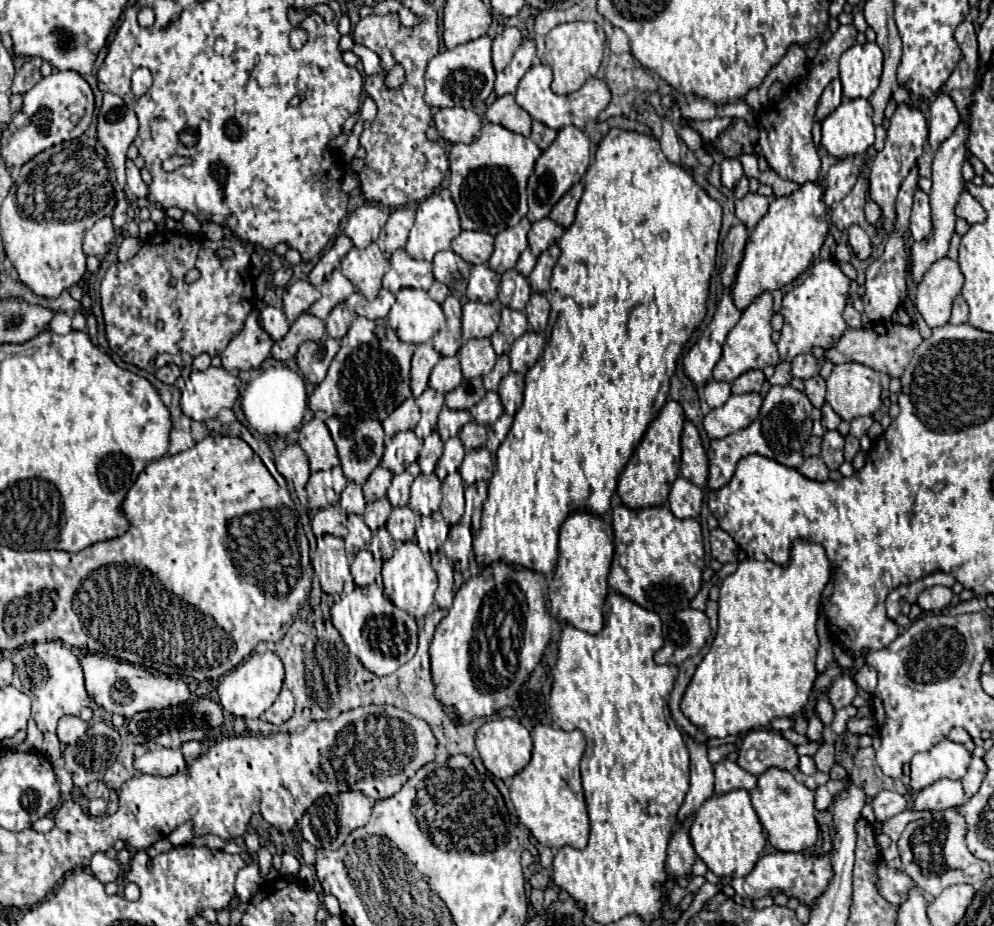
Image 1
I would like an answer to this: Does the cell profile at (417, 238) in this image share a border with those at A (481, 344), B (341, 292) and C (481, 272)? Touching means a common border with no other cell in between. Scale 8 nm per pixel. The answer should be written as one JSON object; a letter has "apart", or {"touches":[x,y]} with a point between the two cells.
{"A":"apart","B":"apart","C":"apart"}

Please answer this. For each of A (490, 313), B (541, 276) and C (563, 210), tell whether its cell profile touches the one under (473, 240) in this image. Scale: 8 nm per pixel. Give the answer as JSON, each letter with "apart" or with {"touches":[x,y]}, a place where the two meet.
{"A":"apart","B":"apart","C":"apart"}

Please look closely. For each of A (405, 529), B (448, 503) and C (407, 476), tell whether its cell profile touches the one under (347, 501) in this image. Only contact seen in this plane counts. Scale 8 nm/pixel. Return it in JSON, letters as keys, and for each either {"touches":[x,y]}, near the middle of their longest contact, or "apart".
{"A":"apart","B":"apart","C":"apart"}

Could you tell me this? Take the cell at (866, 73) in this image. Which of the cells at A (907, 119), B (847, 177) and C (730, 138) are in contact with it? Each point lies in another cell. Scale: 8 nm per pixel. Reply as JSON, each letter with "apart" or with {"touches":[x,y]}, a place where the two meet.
{"A":"apart","B":"apart","C":{"touches":[841,56]}}

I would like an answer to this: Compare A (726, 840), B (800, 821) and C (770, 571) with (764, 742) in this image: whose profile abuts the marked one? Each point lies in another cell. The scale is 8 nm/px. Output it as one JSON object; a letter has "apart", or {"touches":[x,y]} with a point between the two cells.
{"A":"apart","B":{"touches":[774,767]},"C":{"touches":[754,729]}}

